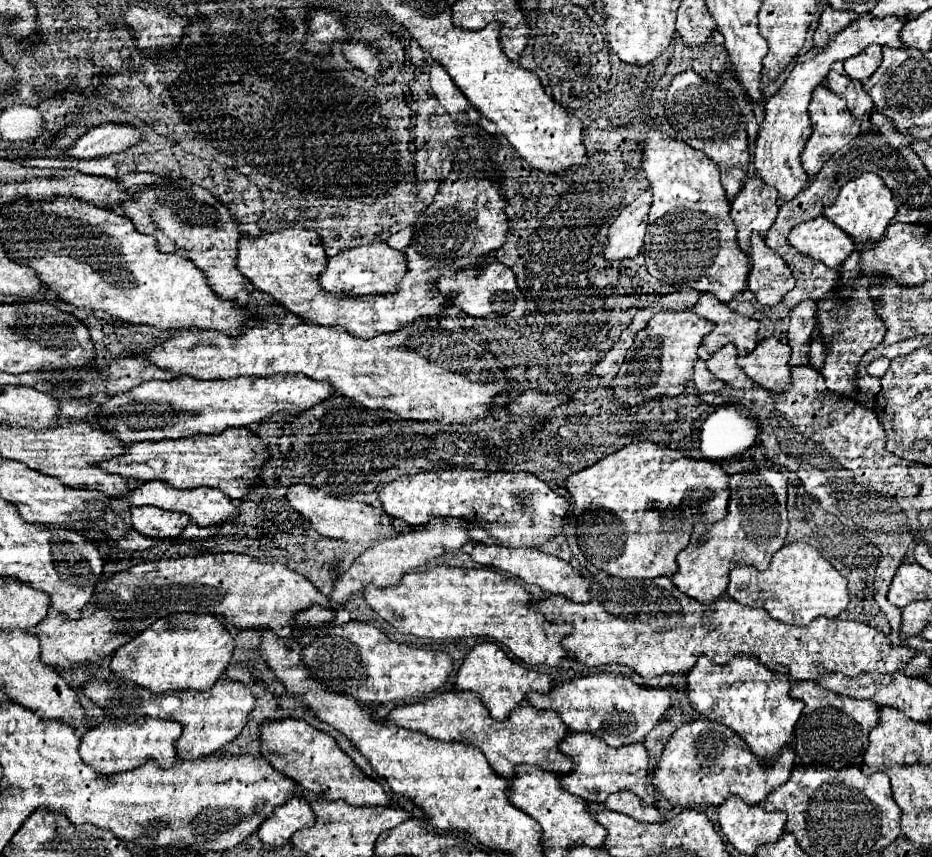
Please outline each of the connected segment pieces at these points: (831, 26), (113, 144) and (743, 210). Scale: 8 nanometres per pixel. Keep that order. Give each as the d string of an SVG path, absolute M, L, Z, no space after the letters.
M827 7L827 9L821 13L819 27L817 27L815 35L813 35L815 47L825 47L827 41L829 41L829 37L831 37L833 33L841 33L849 23L851 23L849 13L843 13L843 11L837 11L837 9Z
M103 123L103 125L91 127L71 147L67 147L65 157L79 159L79 161L107 157L111 153L121 153L137 145L139 141L141 141L141 131L135 125Z
M759 177L745 181L737 199L731 203L731 219L737 225L737 243L743 253L751 251L751 235L759 233L761 237L773 227L777 219L779 195L769 185L763 185Z

